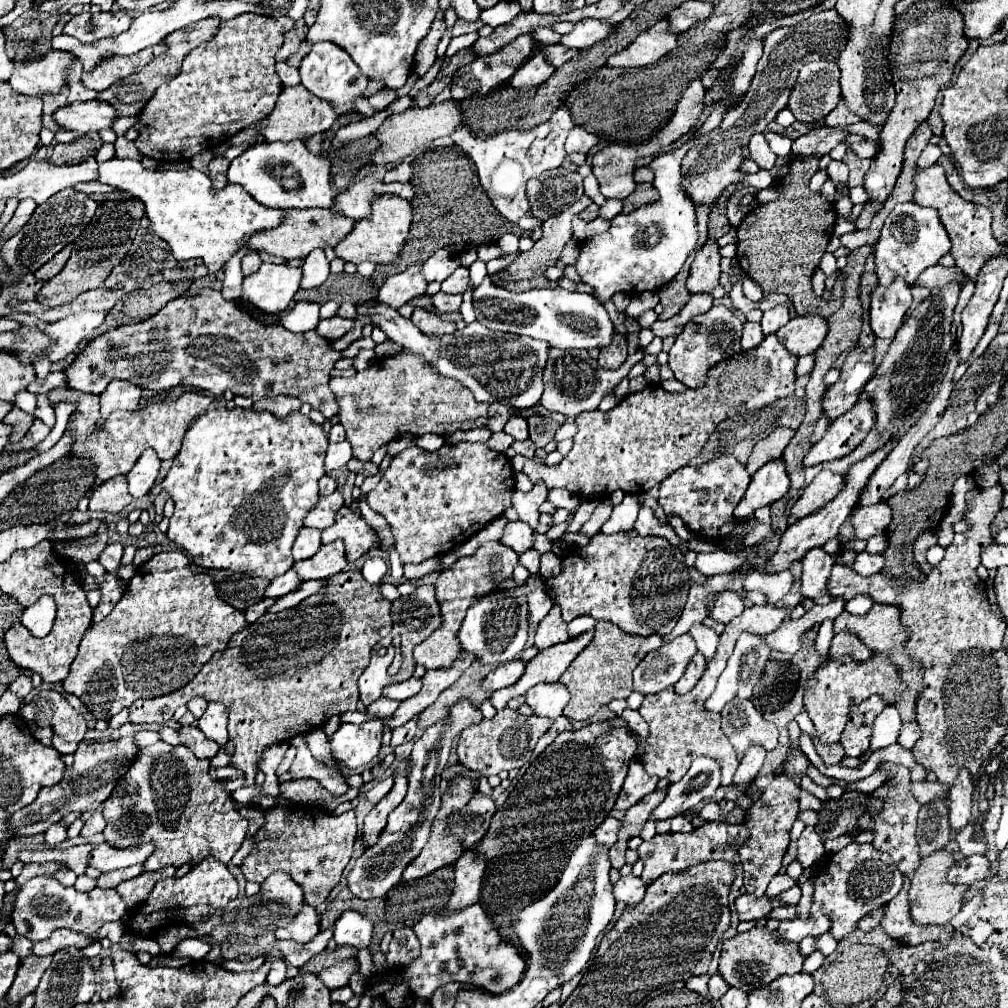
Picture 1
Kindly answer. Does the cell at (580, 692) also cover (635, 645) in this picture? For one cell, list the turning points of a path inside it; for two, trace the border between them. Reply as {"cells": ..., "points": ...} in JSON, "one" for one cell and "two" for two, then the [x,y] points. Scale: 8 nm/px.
{"cells":"one","points":[[606,668]]}

